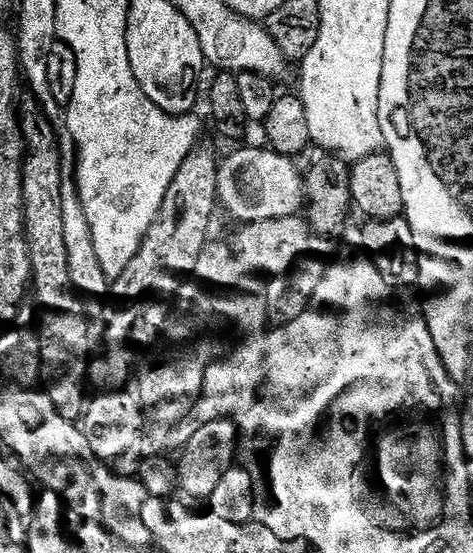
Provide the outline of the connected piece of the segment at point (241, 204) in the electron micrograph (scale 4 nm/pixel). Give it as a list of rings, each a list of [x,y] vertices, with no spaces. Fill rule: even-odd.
[[[269,147],[238,149],[221,158],[218,166],[218,203],[240,223],[296,217],[303,212],[306,201],[304,173],[291,158],[275,153]]]

